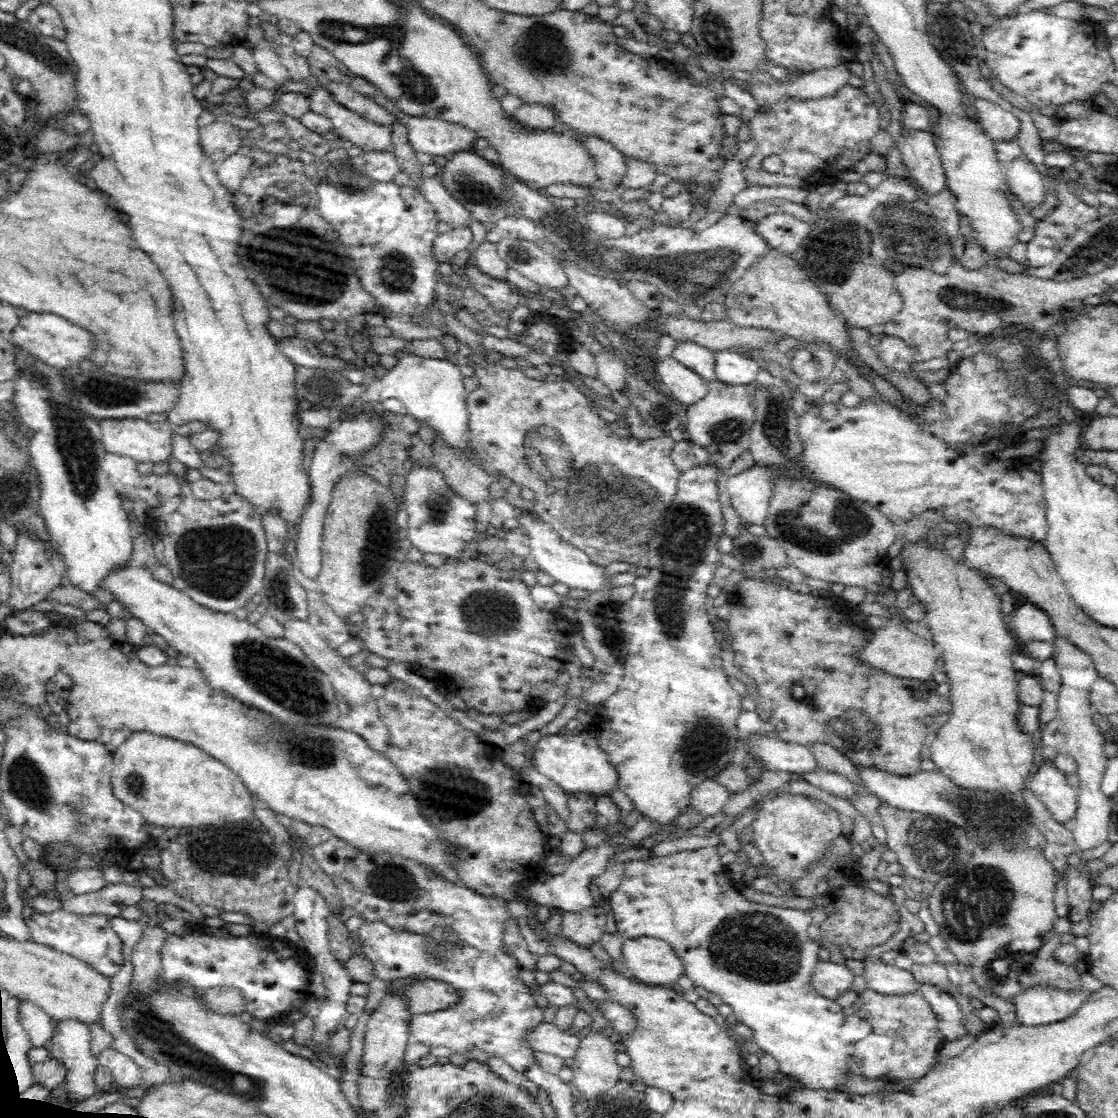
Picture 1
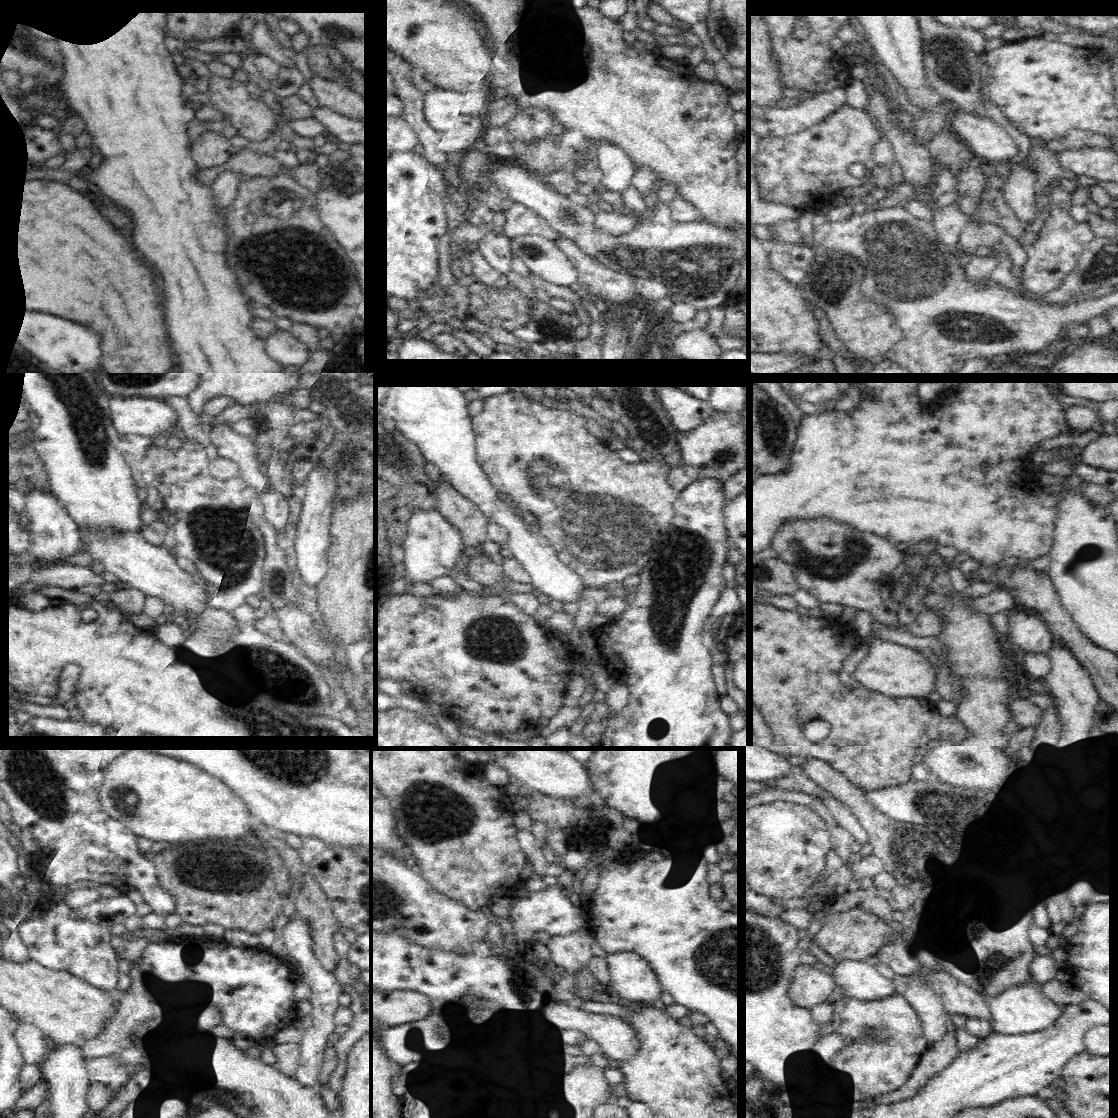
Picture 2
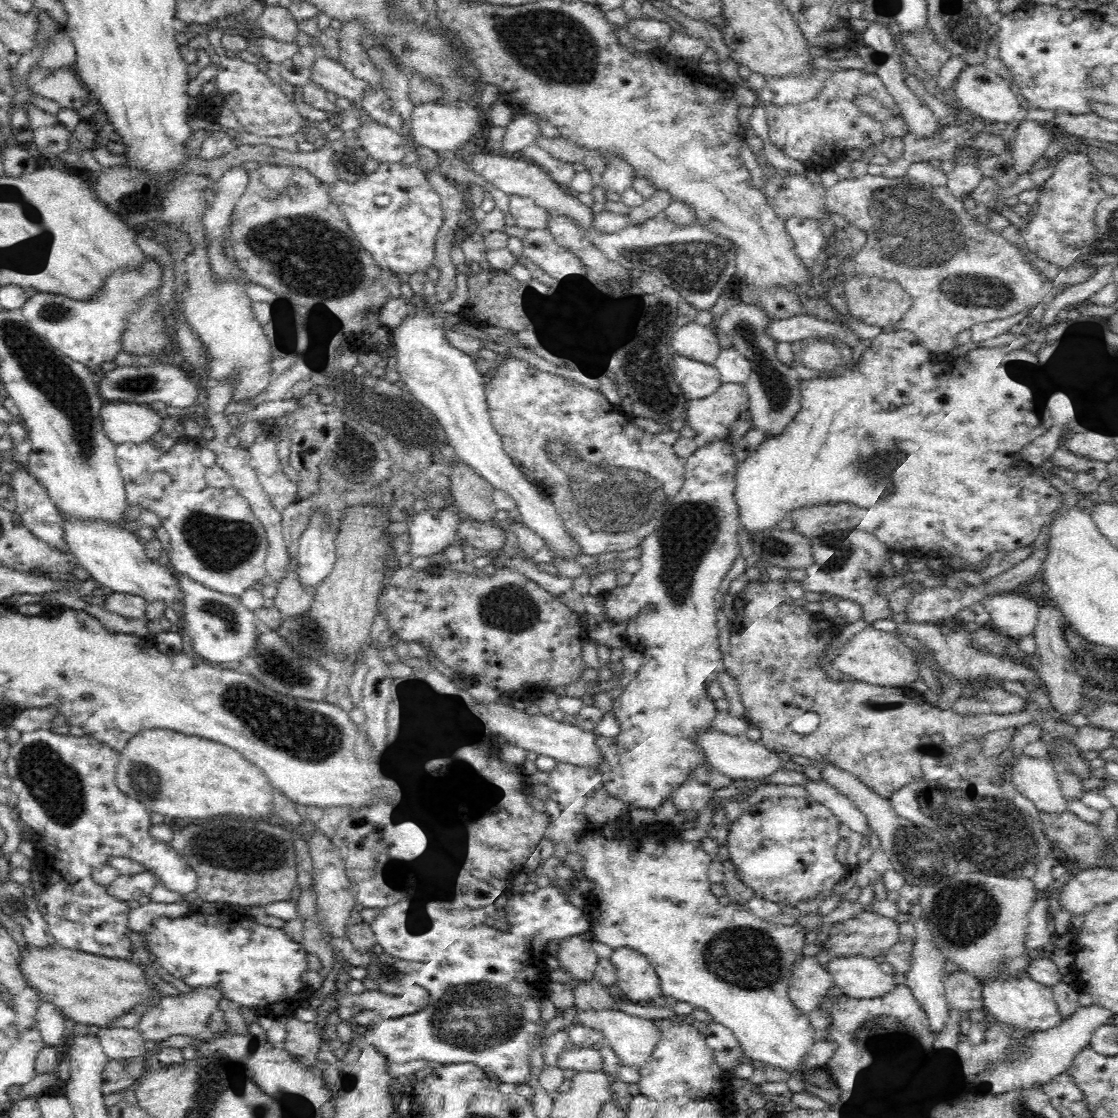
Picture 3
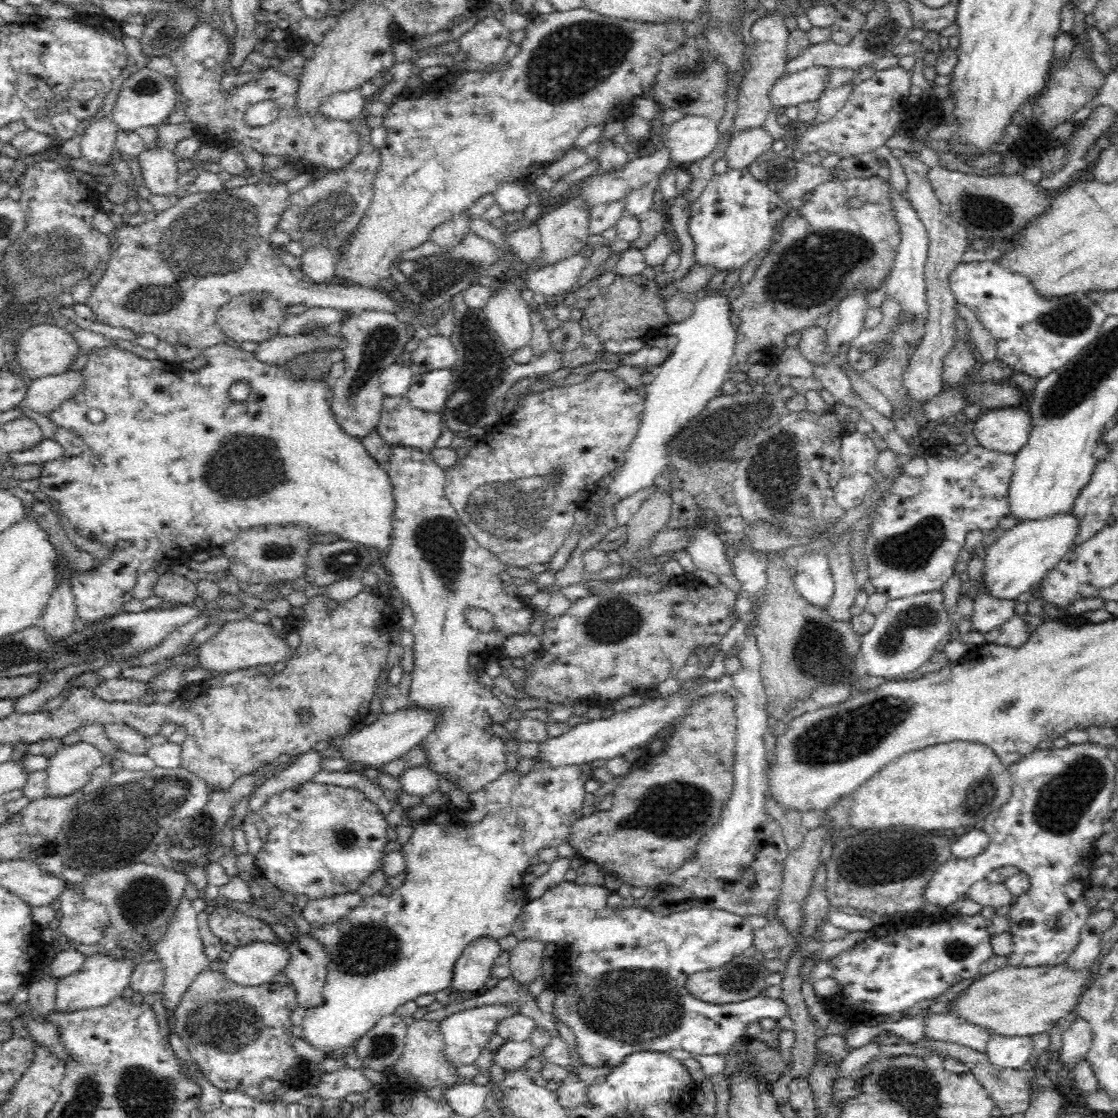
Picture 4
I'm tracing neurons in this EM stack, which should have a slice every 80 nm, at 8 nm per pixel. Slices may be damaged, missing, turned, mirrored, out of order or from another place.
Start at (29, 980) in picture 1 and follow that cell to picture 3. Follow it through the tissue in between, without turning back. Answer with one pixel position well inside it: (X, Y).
(93, 990)

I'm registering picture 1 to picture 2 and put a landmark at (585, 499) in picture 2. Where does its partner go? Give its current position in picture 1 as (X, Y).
(586, 476)

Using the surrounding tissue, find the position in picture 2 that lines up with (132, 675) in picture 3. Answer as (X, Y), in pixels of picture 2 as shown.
(137, 665)

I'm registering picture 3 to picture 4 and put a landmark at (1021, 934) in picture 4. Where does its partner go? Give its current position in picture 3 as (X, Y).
(105, 924)

